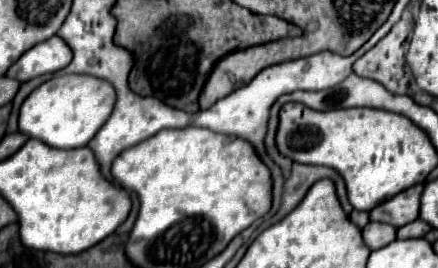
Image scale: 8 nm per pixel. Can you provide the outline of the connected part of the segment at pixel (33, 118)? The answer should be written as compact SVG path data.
M60 75L36 87L20 107L18 129L20 133L40 139L54 149L86 147L96 131L112 113L116 93L108 81L92 75Z

